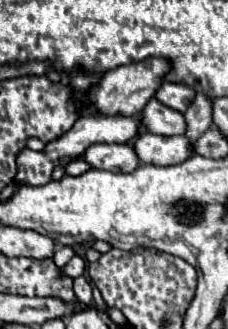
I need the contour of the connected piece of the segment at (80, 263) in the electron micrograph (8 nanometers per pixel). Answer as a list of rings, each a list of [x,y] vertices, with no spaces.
[[[74,255],[72,259],[70,259],[70,263],[62,269],[68,277],[72,277],[72,279],[76,279],[76,277],[80,277],[82,273],[84,273],[84,265],[86,265],[86,261],[80,257],[80,255]]]

